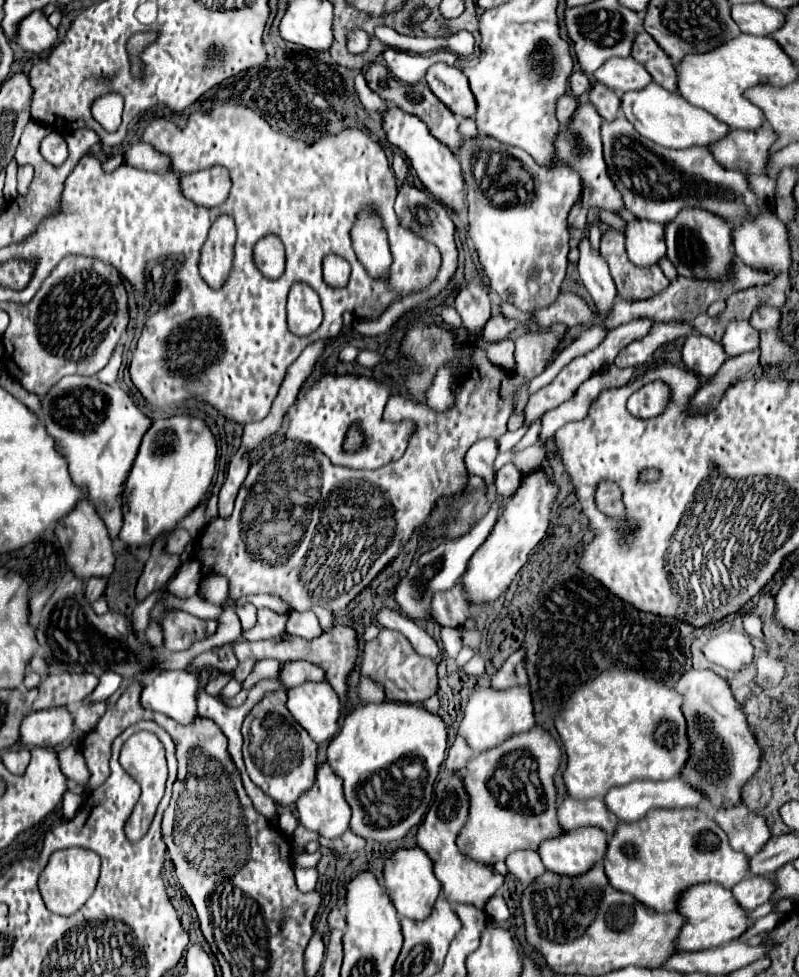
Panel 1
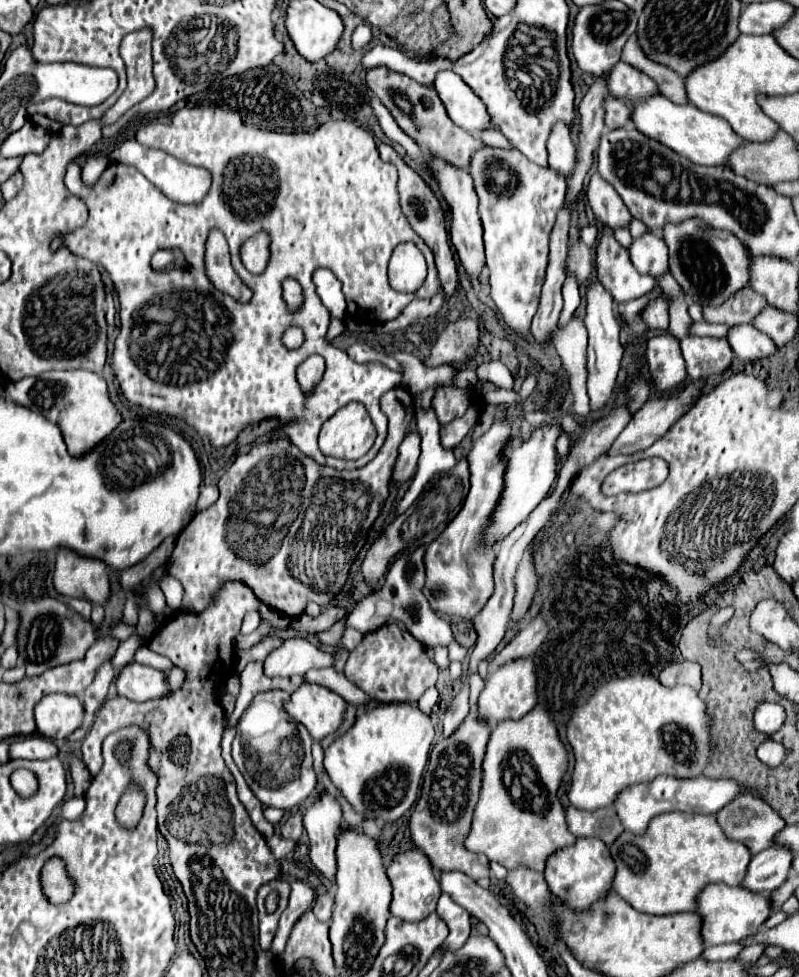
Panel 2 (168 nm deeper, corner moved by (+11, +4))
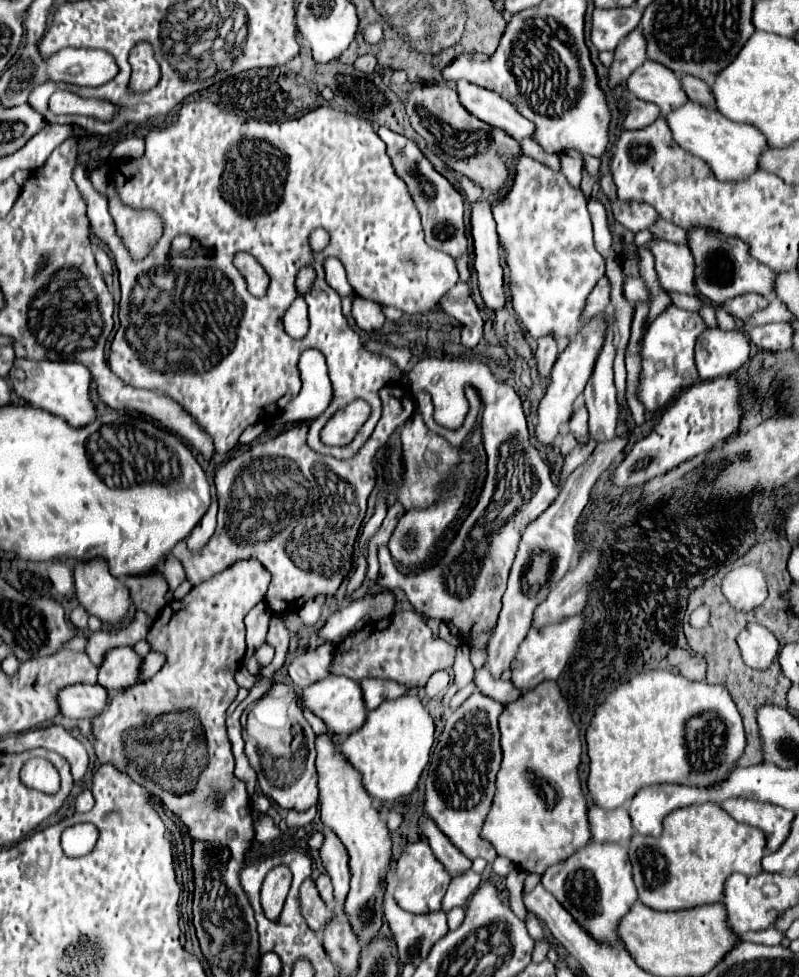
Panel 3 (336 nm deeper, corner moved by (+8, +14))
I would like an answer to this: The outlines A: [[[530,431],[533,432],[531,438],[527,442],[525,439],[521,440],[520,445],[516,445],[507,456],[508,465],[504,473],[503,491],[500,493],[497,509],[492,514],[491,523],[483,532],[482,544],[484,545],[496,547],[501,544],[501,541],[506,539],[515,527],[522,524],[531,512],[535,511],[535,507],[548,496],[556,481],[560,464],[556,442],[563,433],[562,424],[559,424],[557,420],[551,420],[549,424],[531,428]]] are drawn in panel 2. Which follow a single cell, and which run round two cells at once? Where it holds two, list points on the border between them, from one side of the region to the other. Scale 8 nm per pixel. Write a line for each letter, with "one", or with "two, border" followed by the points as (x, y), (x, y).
A: one

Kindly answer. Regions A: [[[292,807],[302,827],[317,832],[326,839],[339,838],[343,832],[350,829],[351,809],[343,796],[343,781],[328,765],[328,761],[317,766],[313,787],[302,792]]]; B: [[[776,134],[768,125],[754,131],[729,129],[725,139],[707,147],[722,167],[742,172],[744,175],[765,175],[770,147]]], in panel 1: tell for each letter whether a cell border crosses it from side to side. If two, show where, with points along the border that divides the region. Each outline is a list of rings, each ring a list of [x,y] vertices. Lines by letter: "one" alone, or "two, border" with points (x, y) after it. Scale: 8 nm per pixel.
A: one
B: one

